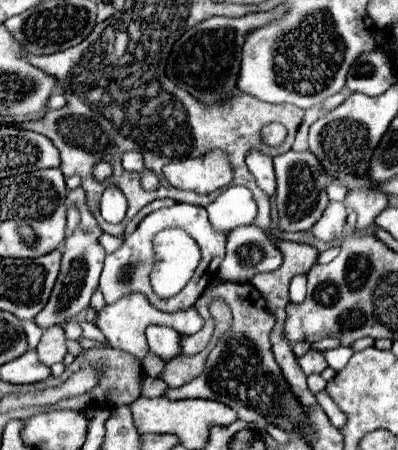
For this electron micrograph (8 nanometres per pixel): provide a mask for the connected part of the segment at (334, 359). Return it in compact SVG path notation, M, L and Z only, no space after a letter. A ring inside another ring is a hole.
M336 347L336 349L330 349L330 351L324 351L324 357L334 371L340 371L348 363L352 353L354 351L350 347Z

